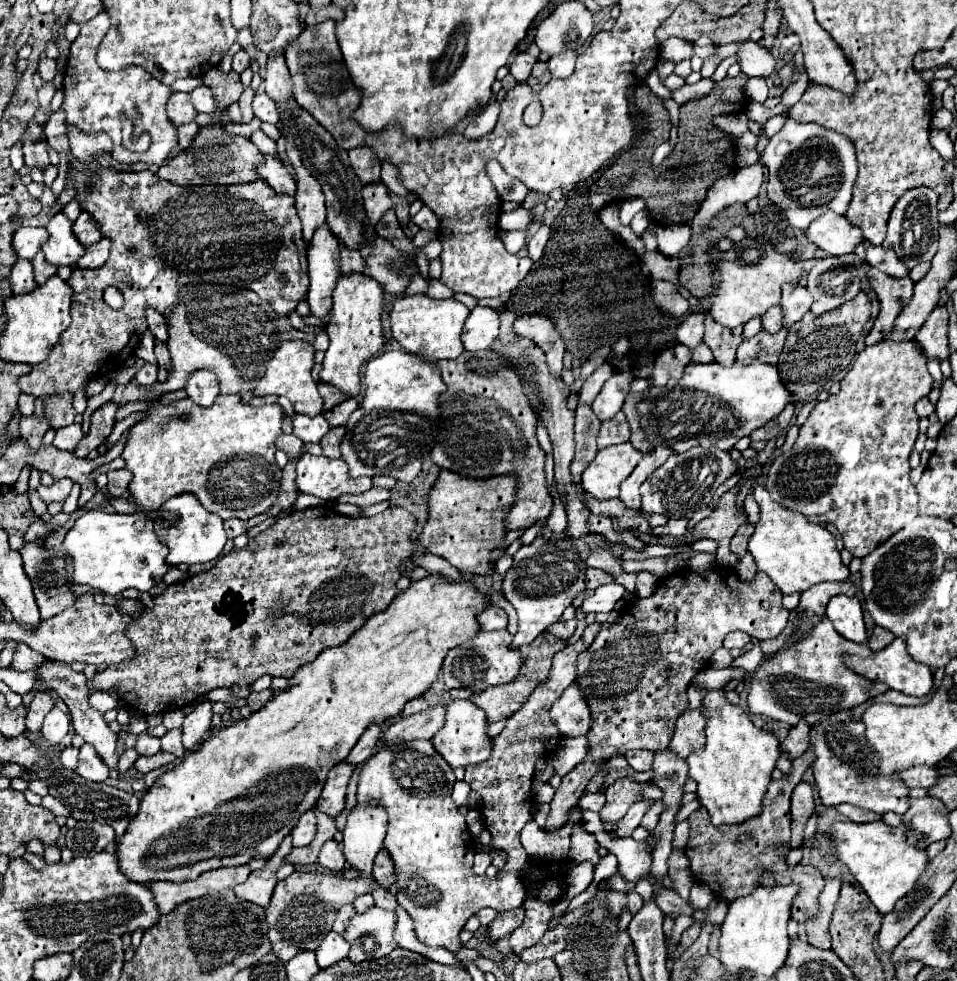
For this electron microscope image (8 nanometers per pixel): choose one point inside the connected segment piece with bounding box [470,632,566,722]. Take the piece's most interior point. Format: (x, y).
(499, 702)

